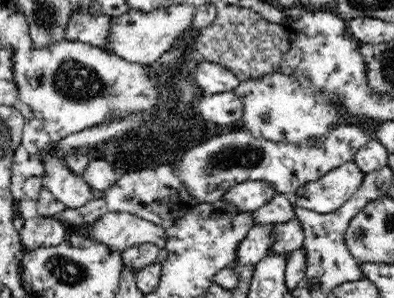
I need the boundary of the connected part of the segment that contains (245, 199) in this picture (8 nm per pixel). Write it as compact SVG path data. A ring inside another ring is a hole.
M265 180L246 181L228 190L222 201L238 210L252 213L265 206L276 194L274 187Z

